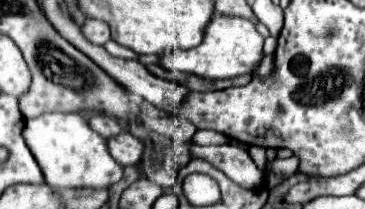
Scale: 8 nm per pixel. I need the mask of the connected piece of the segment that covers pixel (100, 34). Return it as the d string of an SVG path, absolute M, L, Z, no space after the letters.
M86 19L82 29L84 29L84 37L88 37L88 41L92 41L96 45L104 45L110 39L110 27L104 21Z

